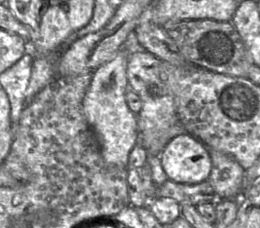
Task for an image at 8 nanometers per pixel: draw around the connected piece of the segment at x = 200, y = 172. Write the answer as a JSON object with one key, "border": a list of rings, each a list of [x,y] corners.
{"border":[[[189,134],[171,139],[162,150],[160,161],[168,179],[182,184],[208,180],[212,168],[208,148]]]}

